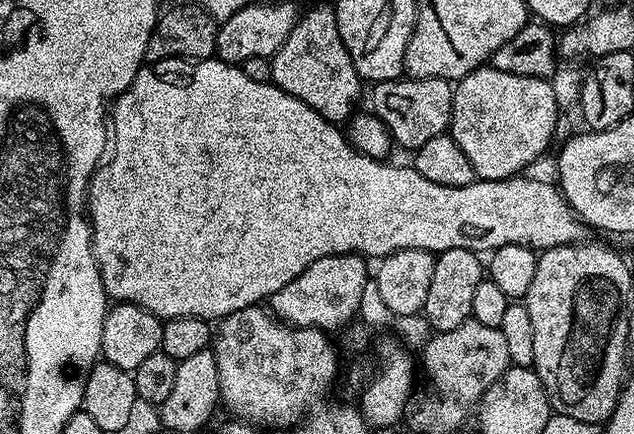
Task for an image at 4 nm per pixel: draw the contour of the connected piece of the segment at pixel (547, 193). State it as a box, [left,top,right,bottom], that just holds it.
[86,59,586,323]

